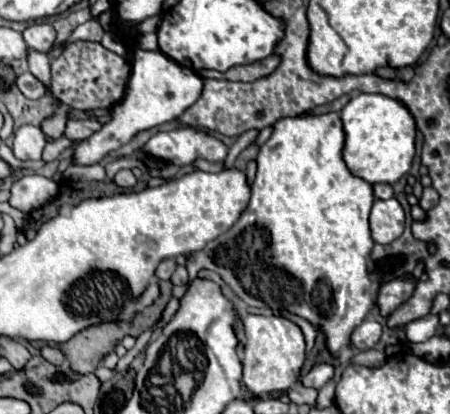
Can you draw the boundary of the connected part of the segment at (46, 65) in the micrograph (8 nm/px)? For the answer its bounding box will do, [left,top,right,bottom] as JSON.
[28,51,50,85]

